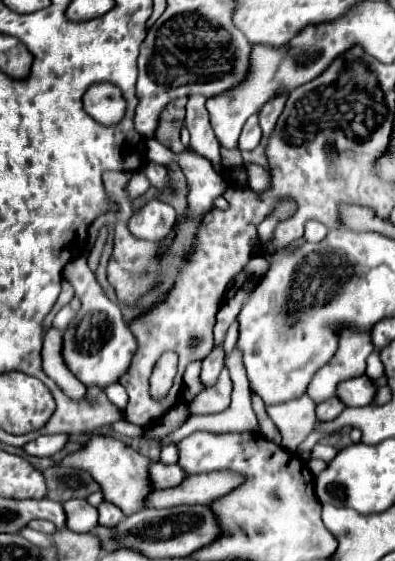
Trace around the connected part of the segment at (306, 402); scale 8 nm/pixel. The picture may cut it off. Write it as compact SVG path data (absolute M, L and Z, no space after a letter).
M302 394L298 400L266 408L266 414L282 434L282 446L286 450L296 448L312 432L316 422L314 406L316 402L308 394Z

